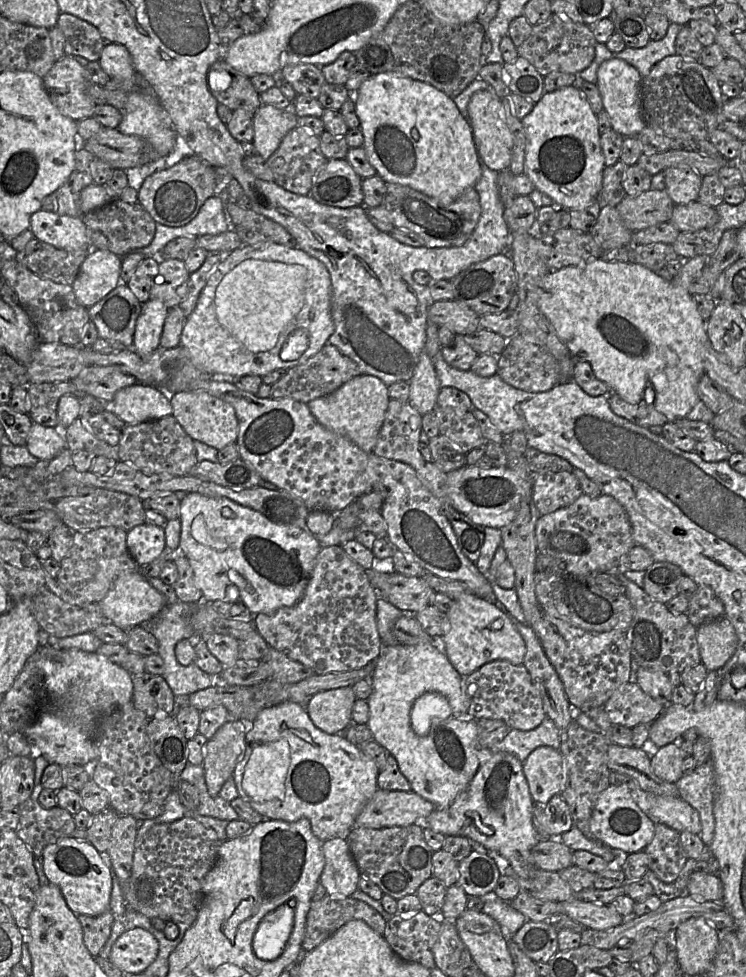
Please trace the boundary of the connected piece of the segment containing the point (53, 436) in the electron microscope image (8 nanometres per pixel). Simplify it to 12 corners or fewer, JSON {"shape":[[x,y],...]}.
{"shape":[[33,423],[26,447],[39,461],[65,449],[57,428]]}

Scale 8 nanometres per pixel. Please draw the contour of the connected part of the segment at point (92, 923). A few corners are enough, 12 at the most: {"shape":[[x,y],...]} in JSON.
{"shape":[[81,914],[85,946],[98,956],[111,934],[114,915]]}

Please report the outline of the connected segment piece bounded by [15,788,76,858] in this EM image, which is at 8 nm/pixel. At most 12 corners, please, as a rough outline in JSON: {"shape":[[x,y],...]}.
{"shape":[[39,789],[21,803],[15,833],[40,858],[76,830],[74,816],[43,808]]}

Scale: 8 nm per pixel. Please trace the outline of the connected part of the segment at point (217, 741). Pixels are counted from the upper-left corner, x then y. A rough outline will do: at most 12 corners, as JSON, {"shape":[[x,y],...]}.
{"shape":[[229,721],[203,746],[212,797],[233,776],[252,728]]}

